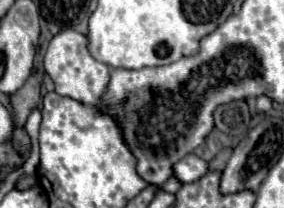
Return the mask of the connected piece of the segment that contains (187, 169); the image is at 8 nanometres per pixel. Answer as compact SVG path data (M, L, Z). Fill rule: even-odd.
M186 155L180 163L176 163L174 167L174 175L182 181L182 183L194 183L198 179L202 179L206 173L210 171L210 165L196 157L196 155Z

